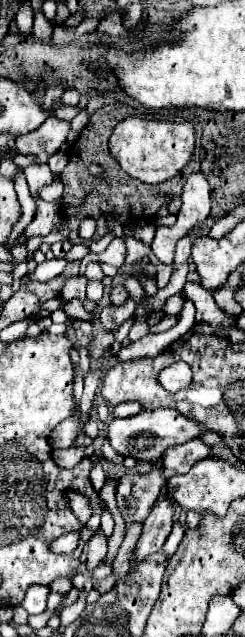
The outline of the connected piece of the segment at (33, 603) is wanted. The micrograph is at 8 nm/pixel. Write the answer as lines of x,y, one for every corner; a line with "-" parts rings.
30,585
26,591
26,597
22,601
22,607
34,615
46,611
46,599
48,599
48,587
43,585

